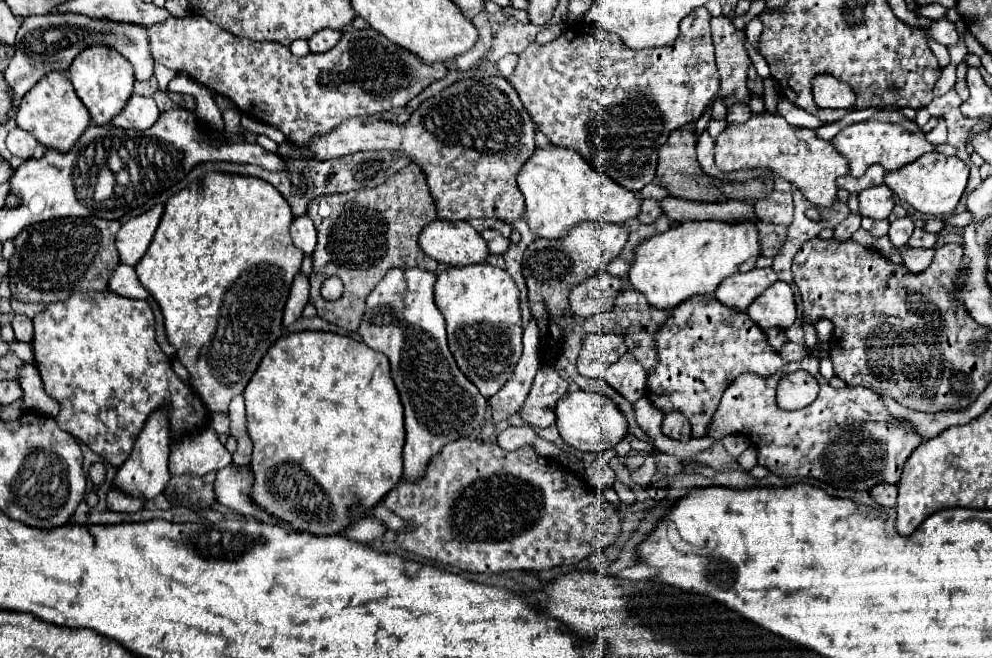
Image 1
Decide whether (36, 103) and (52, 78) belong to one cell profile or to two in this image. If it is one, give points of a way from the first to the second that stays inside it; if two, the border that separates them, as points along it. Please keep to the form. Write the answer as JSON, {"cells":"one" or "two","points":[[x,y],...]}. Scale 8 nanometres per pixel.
{"cells":"one","points":[[50,103],[57,90]]}

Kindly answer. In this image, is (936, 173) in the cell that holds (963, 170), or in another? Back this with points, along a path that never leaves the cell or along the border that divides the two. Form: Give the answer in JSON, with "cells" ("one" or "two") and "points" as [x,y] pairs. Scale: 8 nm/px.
{"cells":"one","points":[[951,174]]}

